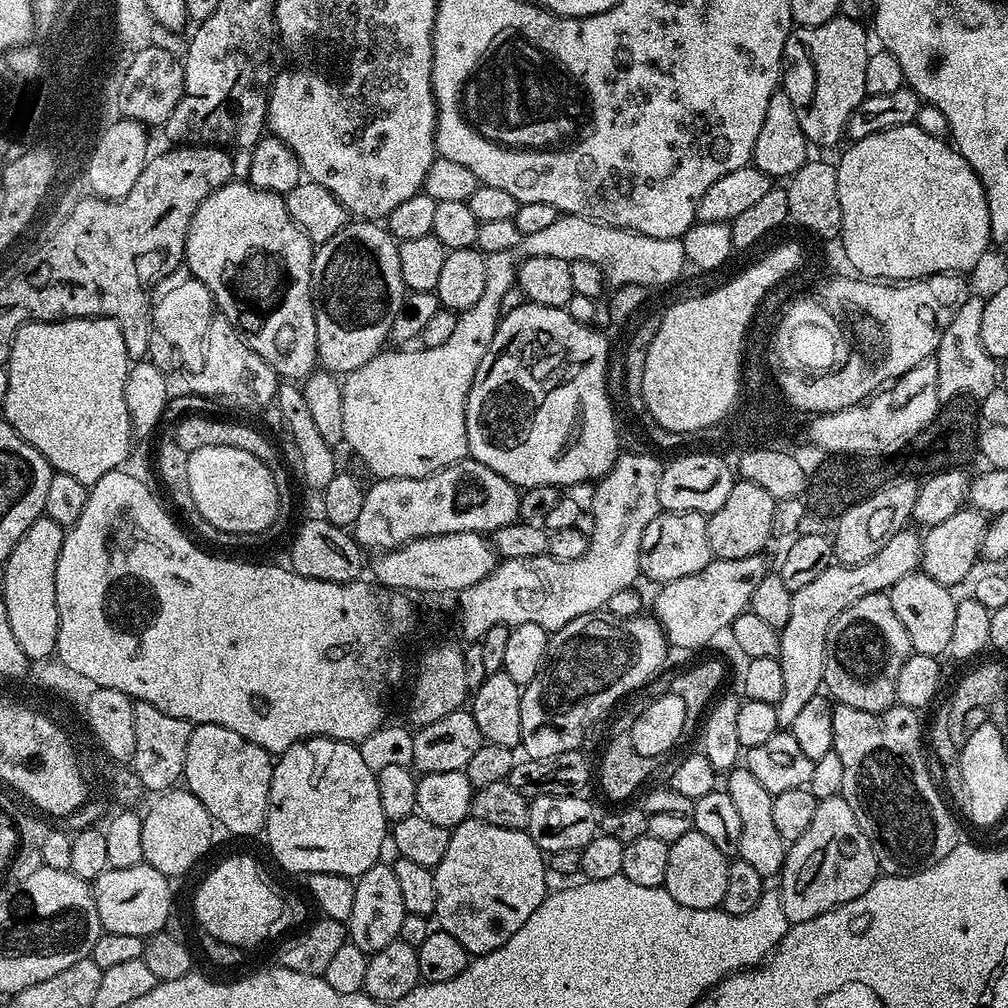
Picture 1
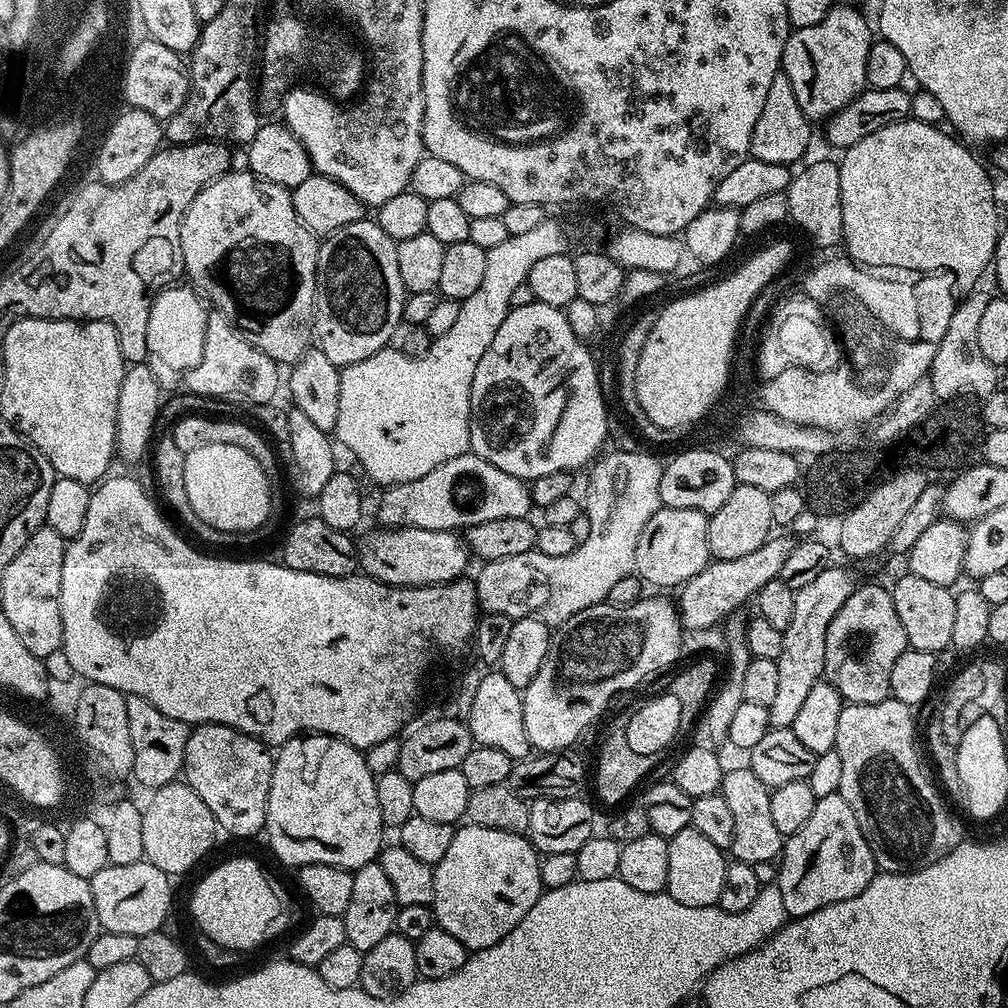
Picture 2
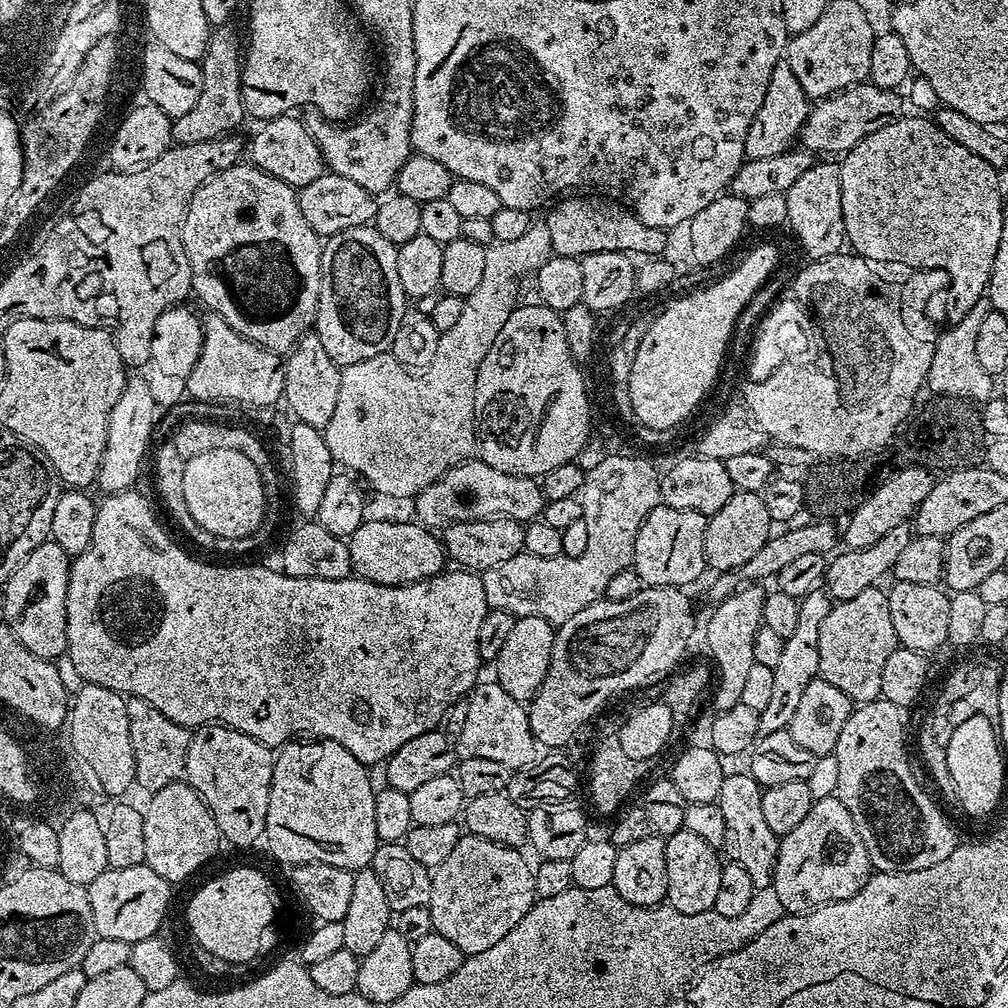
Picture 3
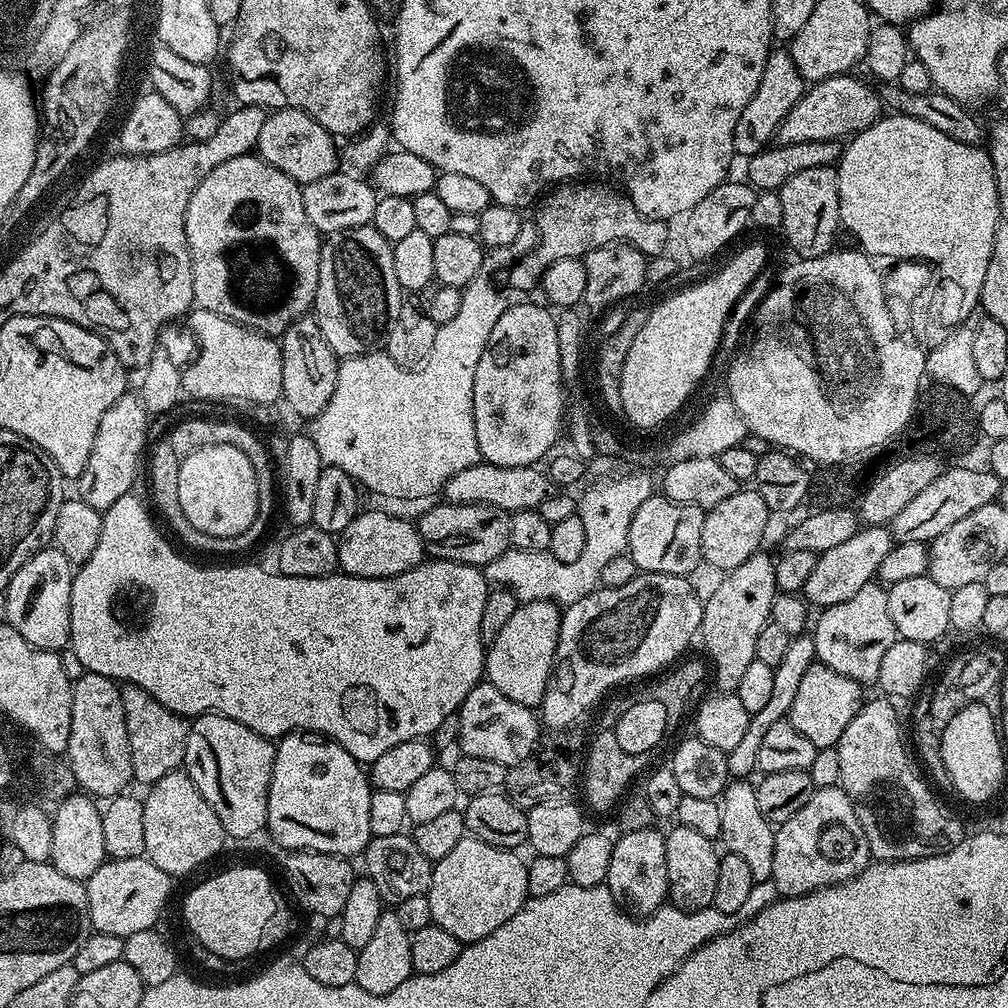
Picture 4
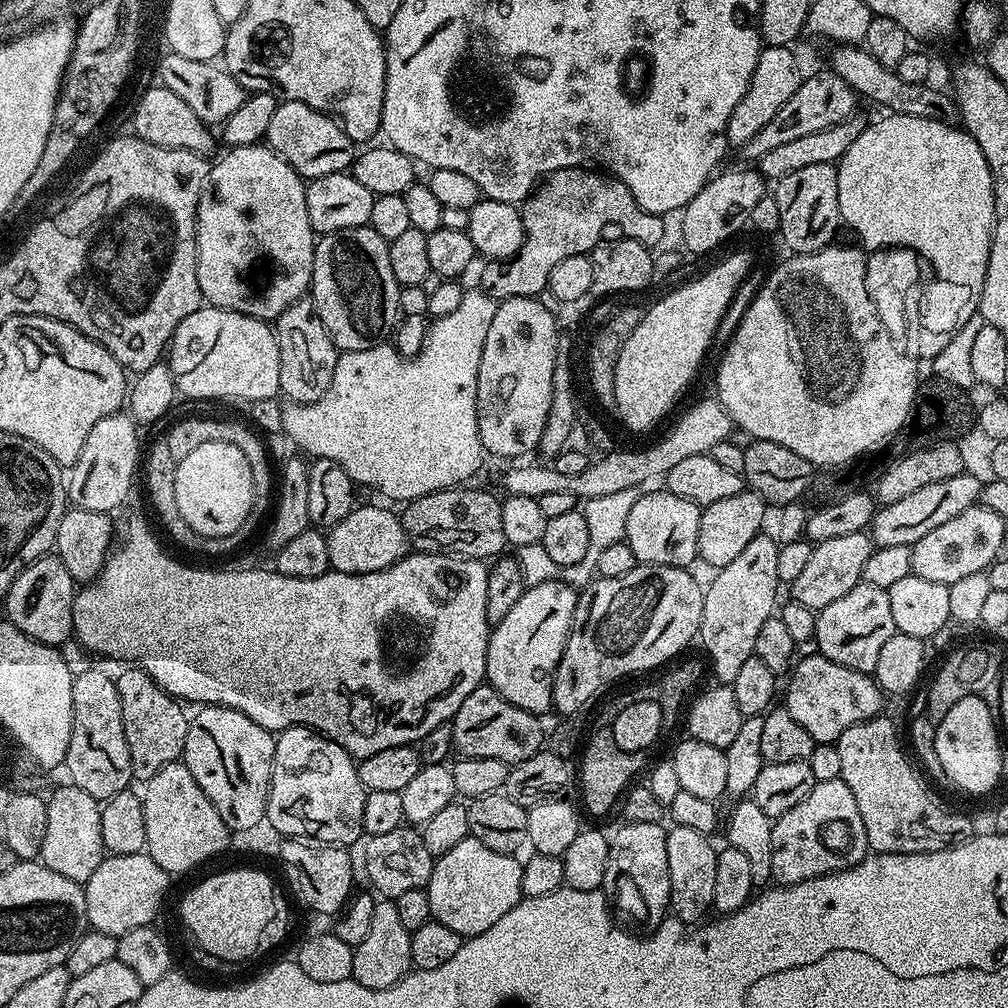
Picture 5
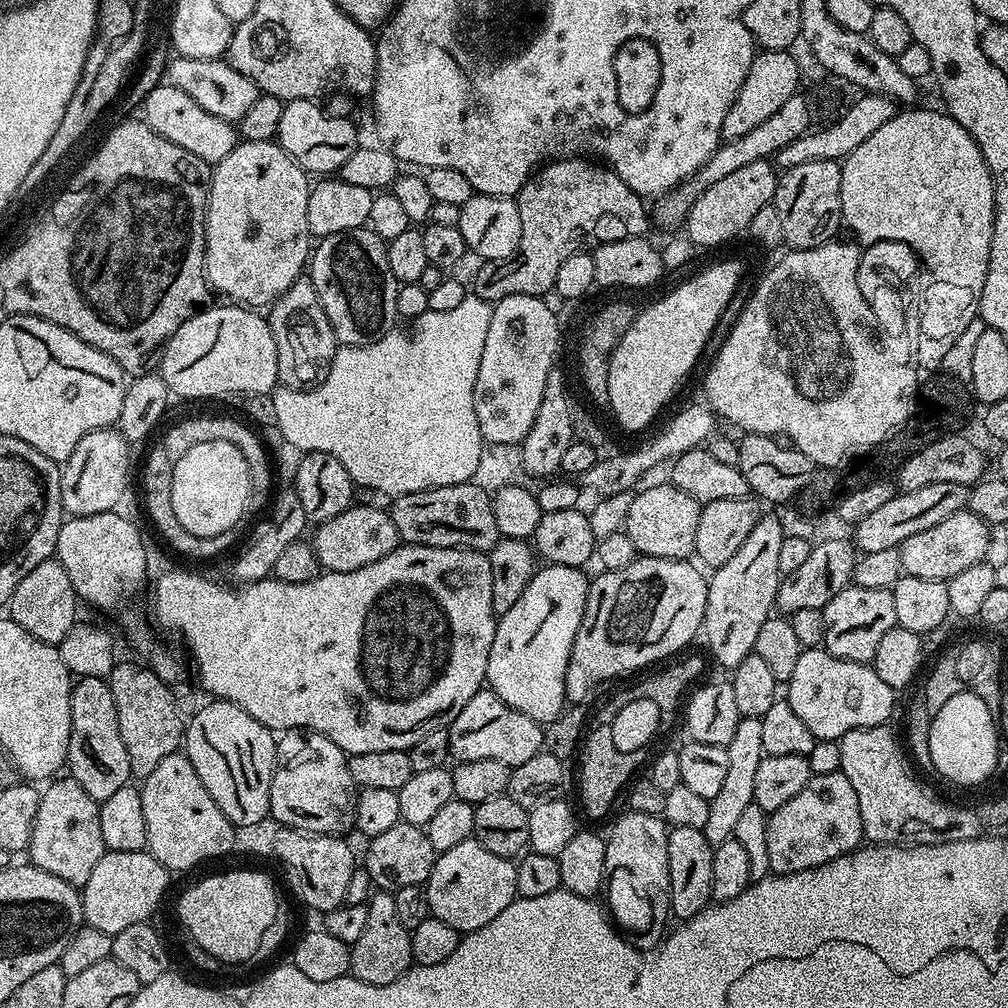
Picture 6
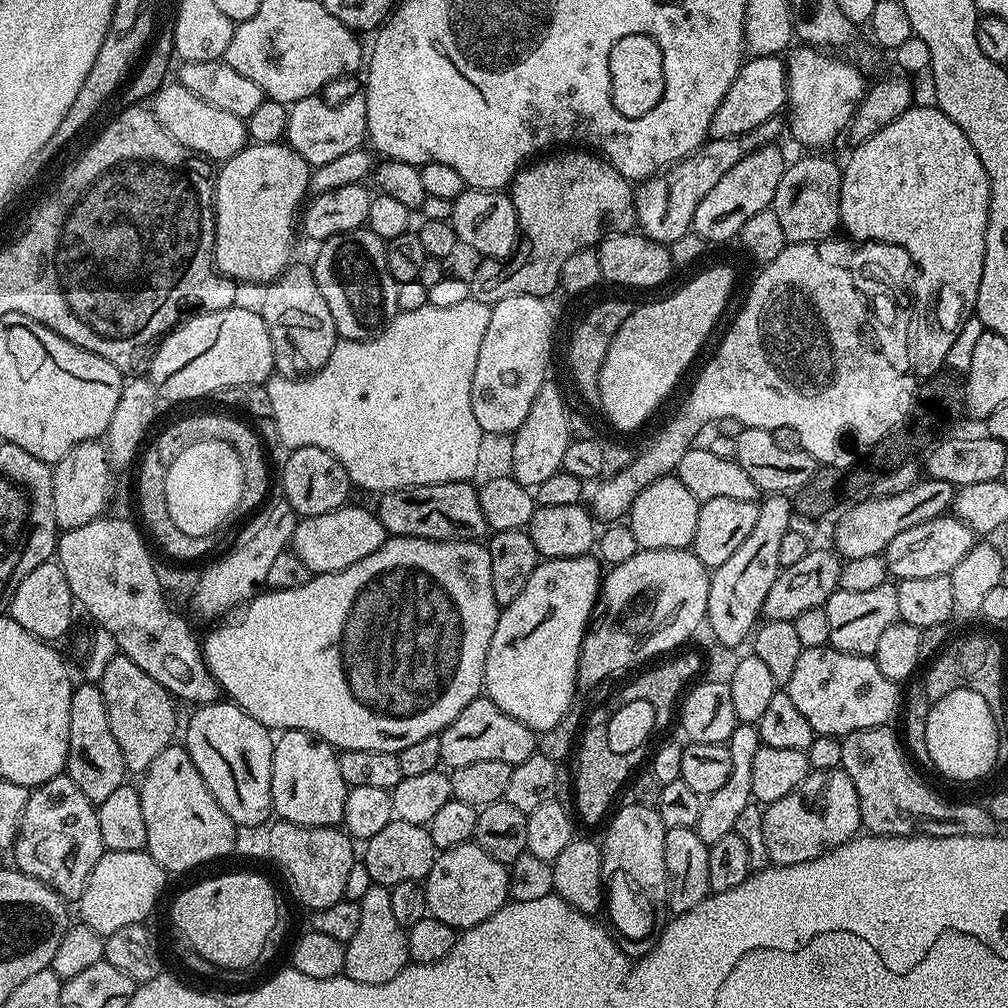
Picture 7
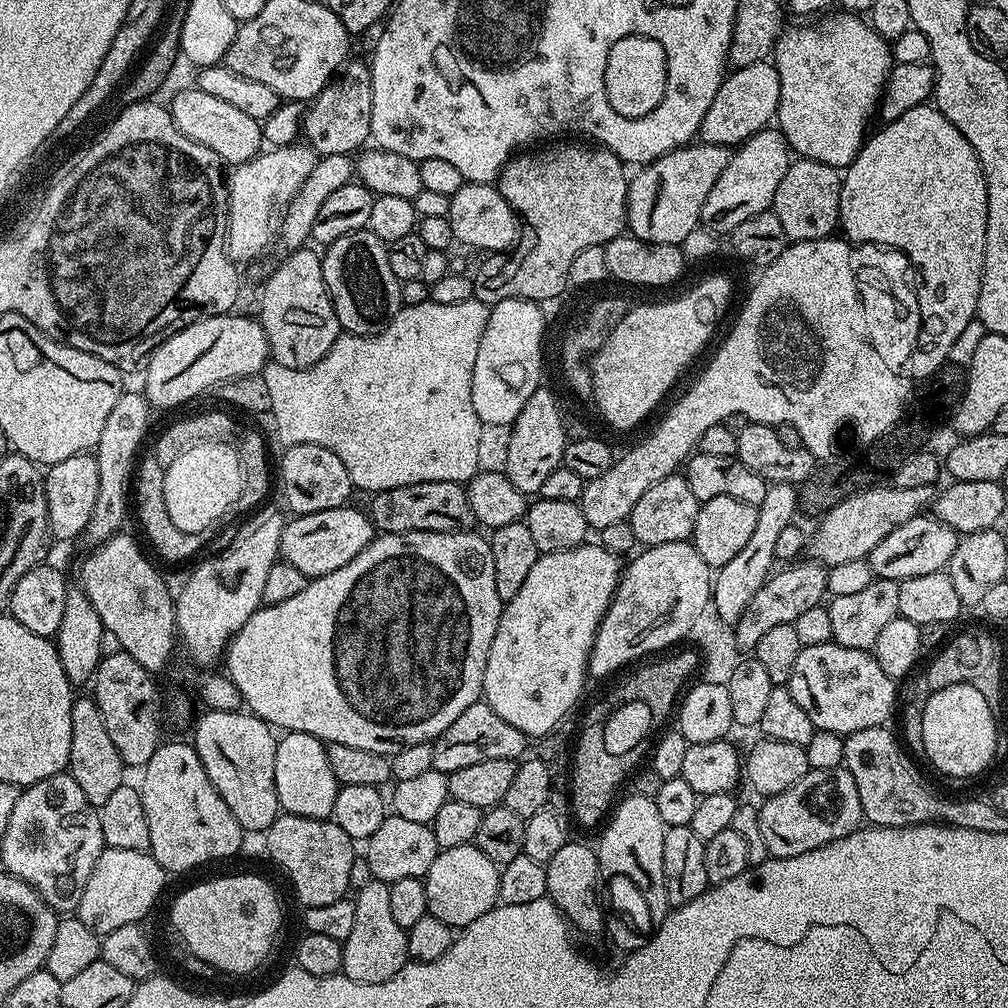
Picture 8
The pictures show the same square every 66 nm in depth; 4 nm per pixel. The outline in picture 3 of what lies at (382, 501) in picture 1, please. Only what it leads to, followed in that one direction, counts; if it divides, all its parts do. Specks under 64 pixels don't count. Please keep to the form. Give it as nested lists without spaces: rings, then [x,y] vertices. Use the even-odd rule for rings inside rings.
[[[479,458],[455,464],[414,497],[415,519],[432,530],[458,520],[487,520],[493,516],[509,516],[527,522],[543,513],[545,503],[539,479],[511,476],[502,470],[494,470],[494,466]]]

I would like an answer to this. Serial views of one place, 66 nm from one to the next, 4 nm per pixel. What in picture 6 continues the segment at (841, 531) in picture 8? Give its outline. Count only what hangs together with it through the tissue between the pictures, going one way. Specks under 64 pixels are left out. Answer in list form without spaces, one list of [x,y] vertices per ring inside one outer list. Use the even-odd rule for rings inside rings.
[[[934,482],[922,486],[922,490],[903,491],[899,496],[890,498],[890,502],[882,502],[882,506],[874,510],[874,514],[866,514],[866,518],[855,525],[855,547],[861,553],[899,548],[902,542],[906,542],[906,538],[910,538],[910,534],[930,530],[930,526],[938,526],[942,518],[950,518],[950,514],[961,511],[968,494],[969,489],[965,485],[954,482]]]

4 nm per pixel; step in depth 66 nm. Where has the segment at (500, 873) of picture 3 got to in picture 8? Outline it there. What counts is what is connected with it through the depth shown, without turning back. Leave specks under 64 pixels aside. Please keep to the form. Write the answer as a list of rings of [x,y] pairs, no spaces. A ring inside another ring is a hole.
[[[475,843],[445,848],[437,852],[434,858],[434,866],[422,878],[426,890],[426,902],[428,903],[428,914],[434,918],[440,918],[453,930],[465,928],[474,918],[482,918],[492,908],[495,908],[500,895],[498,894],[498,882],[500,881],[500,868],[482,850],[476,848]]]

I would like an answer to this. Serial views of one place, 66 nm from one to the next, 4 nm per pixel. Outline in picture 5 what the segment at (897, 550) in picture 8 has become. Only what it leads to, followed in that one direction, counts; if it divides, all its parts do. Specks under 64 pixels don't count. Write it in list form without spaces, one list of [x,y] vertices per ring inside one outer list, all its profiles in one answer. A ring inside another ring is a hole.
[[[977,502],[962,510],[962,514],[942,522],[942,526],[930,530],[930,534],[922,534],[922,538],[911,545],[912,575],[950,585],[970,574],[984,572],[1001,555],[1005,533],[1006,522],[1000,515]]]

